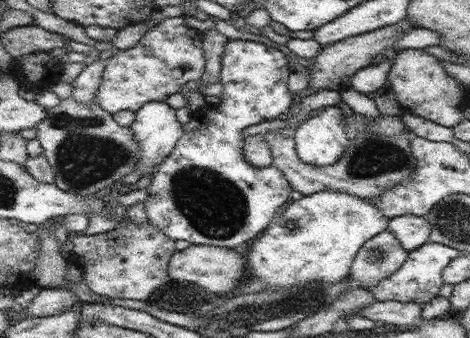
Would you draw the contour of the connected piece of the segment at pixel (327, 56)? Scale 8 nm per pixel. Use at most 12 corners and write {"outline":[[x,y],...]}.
{"outline":[[404,18],[320,48],[310,90],[348,90],[352,76],[392,48],[414,22]]}

